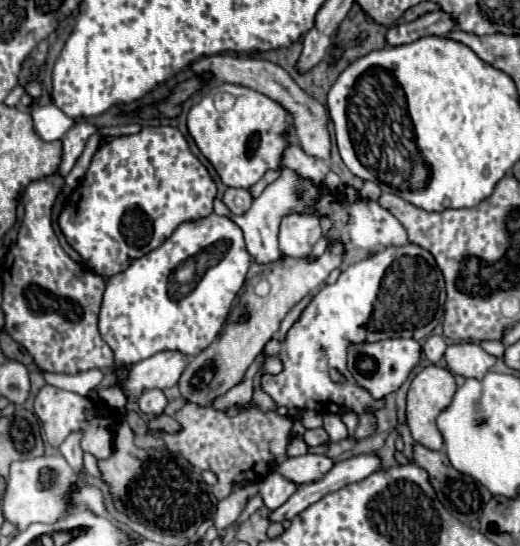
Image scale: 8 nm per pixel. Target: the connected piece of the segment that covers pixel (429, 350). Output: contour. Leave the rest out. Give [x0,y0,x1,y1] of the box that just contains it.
[422,335,446,363]

